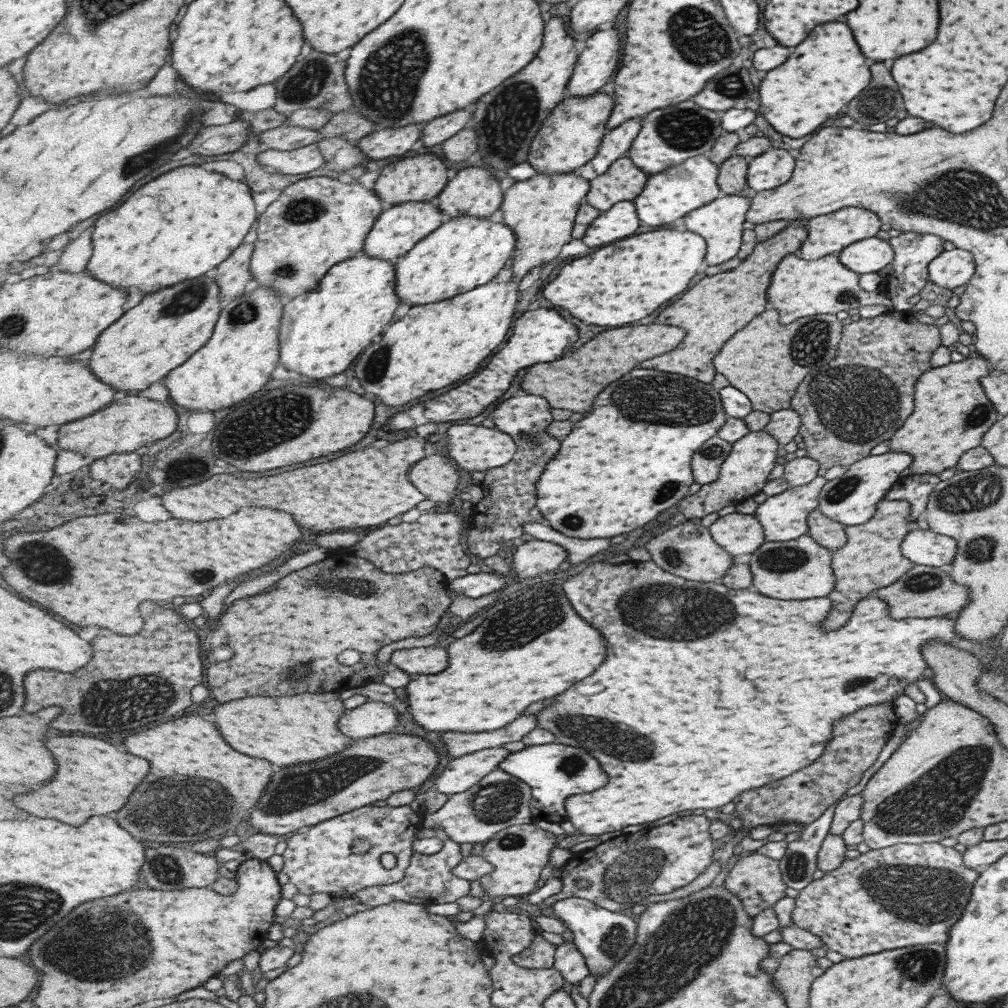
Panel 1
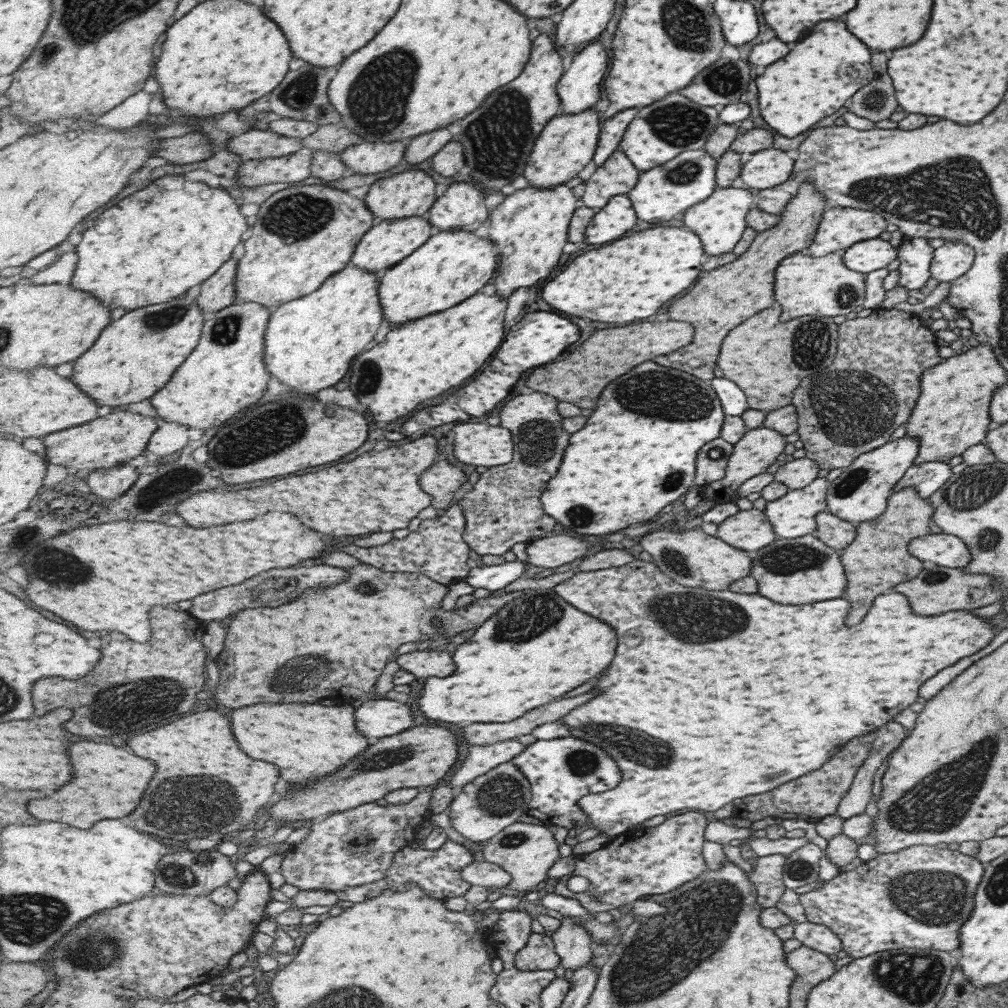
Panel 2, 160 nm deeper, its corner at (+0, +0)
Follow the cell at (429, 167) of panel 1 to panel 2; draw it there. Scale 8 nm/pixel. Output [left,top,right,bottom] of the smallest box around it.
[364,167,437,224]

